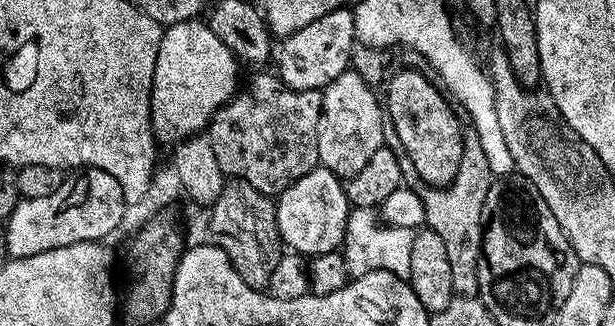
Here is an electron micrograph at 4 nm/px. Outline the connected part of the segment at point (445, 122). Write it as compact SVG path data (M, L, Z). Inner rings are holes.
M399 69L389 77L384 93L384 104L389 123L395 126L395 133L402 141L402 150L410 156L419 177L435 188L446 188L456 180L461 169L465 150L465 133L463 123L460 124L455 112L450 108L449 99L428 80L425 73L417 70Z

